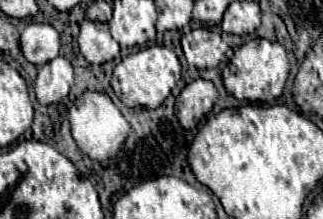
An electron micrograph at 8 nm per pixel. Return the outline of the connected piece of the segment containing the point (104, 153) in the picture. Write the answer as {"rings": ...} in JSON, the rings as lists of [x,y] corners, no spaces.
{"rings":[[[90,90],[82,92],[68,106],[68,120],[70,120],[72,136],[78,144],[78,148],[84,154],[88,154],[92,160],[106,160],[106,158],[114,156],[130,132],[130,124],[126,122],[126,118],[118,110],[118,106],[110,100],[110,96],[104,92],[90,92]]]}

